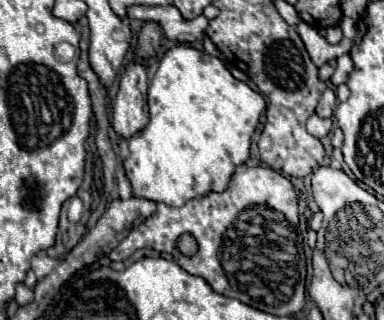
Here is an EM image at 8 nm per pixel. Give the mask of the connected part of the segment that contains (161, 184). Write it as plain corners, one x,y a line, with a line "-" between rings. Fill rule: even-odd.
189,45
169,49
163,55
149,87
149,123
141,133
129,139
131,157
123,161
125,173
133,185
133,193
137,197
151,199
155,203
163,201
167,205
183,205
183,201
187,201
187,191
193,193
189,199
199,197
195,187
205,187
205,193
223,193
229,187
235,169
249,159
251,135
263,109
265,99
243,81
237,81
221,59
201,53

